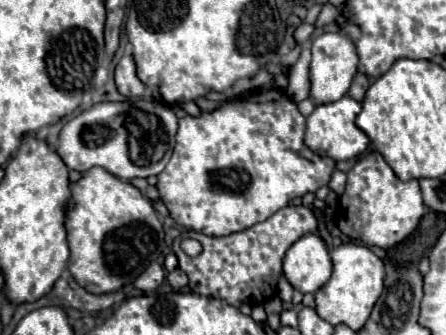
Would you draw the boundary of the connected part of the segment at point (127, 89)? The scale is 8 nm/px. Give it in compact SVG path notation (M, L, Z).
M123 56L119 60L119 64L115 66L115 86L119 90L119 94L133 98L133 96L141 96L145 92L145 86L141 84L141 80L135 74L135 62L131 56Z

